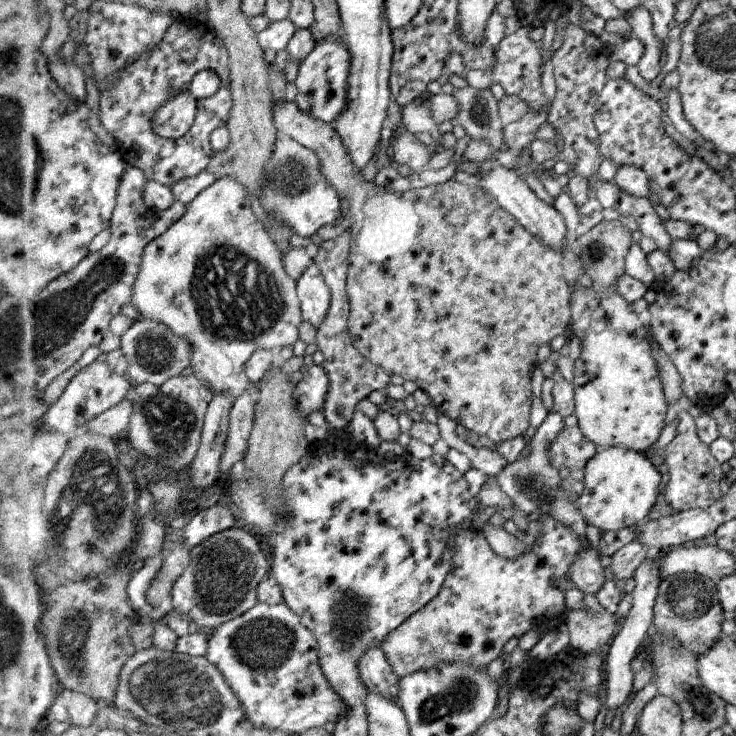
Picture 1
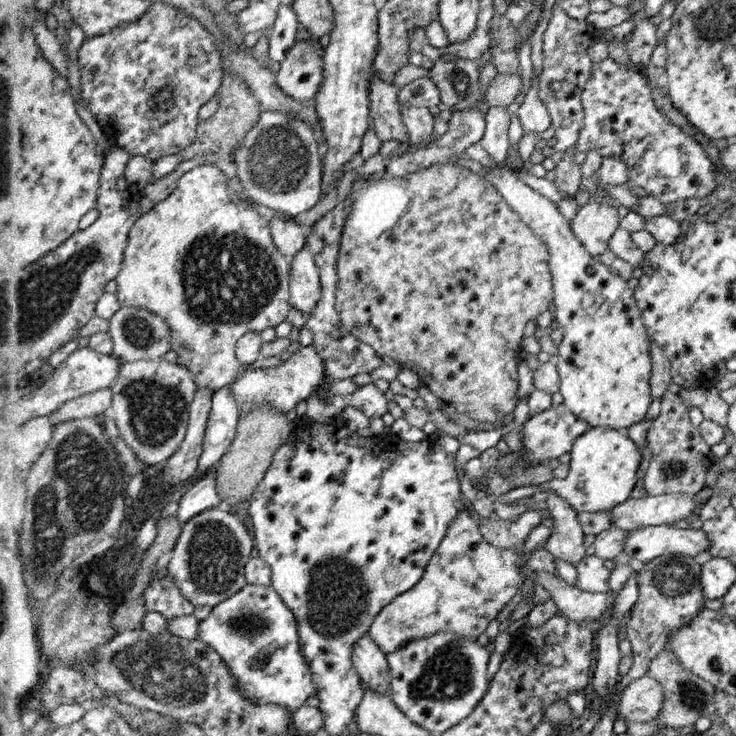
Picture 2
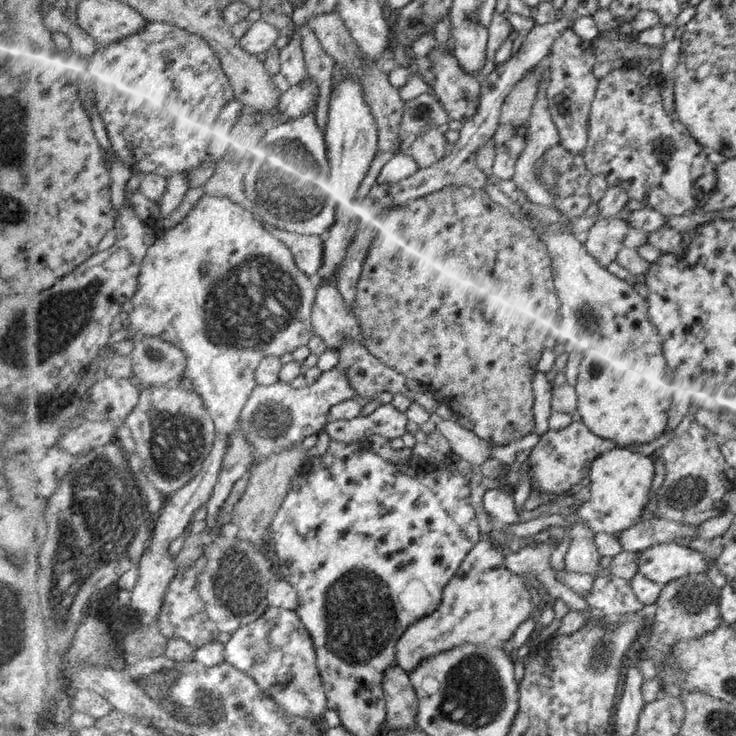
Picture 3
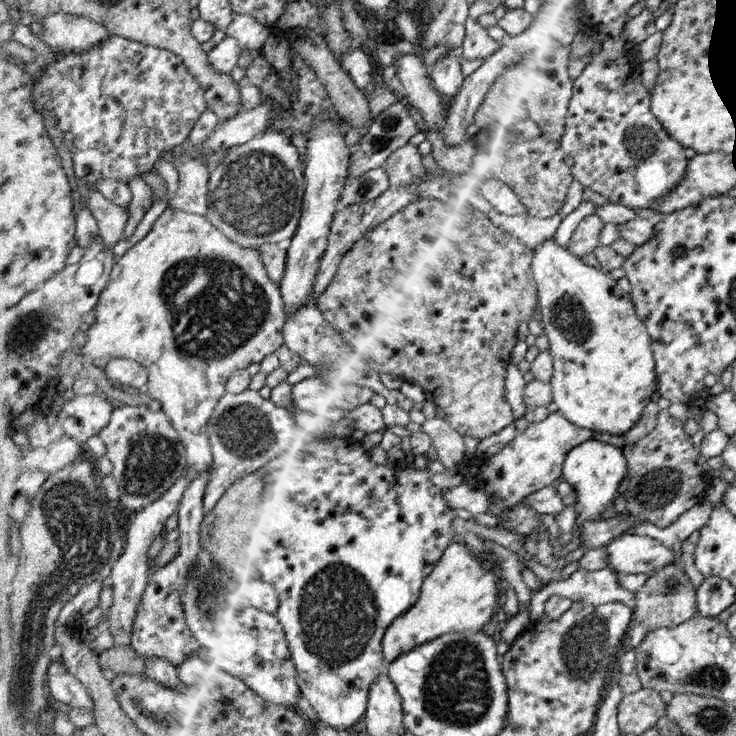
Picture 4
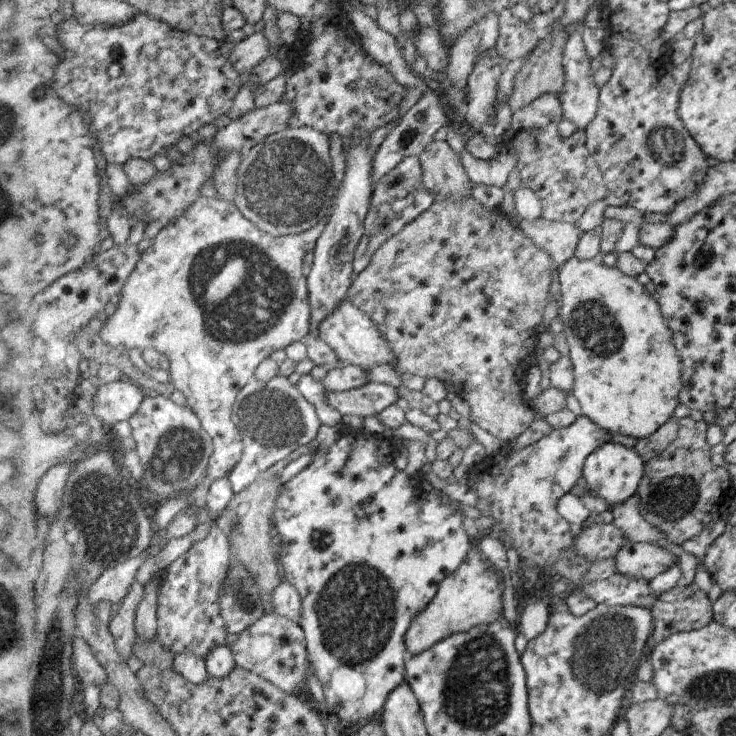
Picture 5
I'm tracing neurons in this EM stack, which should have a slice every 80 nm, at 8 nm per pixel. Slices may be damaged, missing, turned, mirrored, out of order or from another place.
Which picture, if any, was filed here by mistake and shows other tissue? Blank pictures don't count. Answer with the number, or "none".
none

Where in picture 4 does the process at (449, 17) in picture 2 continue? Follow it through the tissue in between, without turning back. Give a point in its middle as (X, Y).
(447, 77)

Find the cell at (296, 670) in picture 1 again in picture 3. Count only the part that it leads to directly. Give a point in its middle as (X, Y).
(280, 654)

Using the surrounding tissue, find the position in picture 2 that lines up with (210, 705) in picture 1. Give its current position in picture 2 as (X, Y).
(195, 685)

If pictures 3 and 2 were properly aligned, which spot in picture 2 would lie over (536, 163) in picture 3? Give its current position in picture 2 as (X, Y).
(528, 146)

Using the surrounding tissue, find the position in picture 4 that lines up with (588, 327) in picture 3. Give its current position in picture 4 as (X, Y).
(570, 323)

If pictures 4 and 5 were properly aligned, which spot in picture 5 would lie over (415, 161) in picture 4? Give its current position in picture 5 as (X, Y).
(447, 153)

